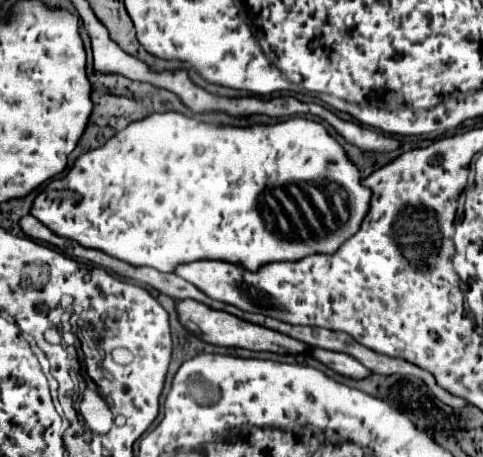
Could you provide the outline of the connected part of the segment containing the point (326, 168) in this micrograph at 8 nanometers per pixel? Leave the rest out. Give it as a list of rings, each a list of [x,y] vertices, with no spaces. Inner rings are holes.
[[[169,111],[169,113],[153,113],[145,117],[143,121],[135,121],[127,125],[123,131],[119,131],[115,137],[111,137],[103,147],[83,153],[75,161],[75,165],[67,171],[65,177],[49,181],[49,185],[35,197],[31,205],[31,215],[39,219],[43,225],[47,225],[59,237],[75,239],[83,247],[105,251],[111,257],[117,257],[137,267],[149,265],[149,267],[155,267],[157,271],[171,273],[179,263],[189,263],[197,259],[221,259],[231,263],[243,263],[243,267],[255,271],[257,267],[271,261],[285,261],[285,259],[293,261],[299,257],[307,257],[311,253],[337,251],[337,247],[359,229],[361,219],[365,217],[369,209],[369,199],[371,199],[371,191],[361,185],[357,167],[353,167],[343,147],[317,121],[309,121],[305,117],[293,117],[289,121],[267,125],[267,127],[255,125],[255,127],[239,129],[239,127],[213,127],[207,123],[199,123],[191,117],[185,117],[181,113]]]

